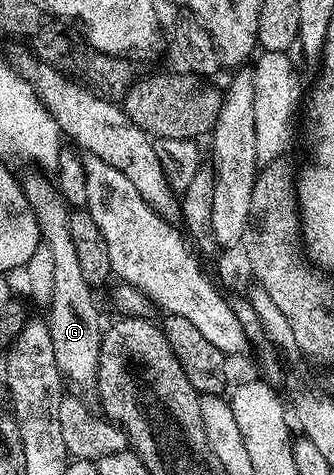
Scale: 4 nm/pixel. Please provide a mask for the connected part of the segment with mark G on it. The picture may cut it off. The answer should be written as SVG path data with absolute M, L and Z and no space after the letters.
M32 176L23 181L24 195L35 214L36 223L43 245L50 248L54 261L53 296L48 303L48 335L54 347L56 367L69 382L95 381L97 362L100 359L103 325L100 326L98 310L92 294L93 287L86 284L82 273L81 261L78 258L76 242L73 239L72 227L69 224L69 209L67 203L59 197L55 185L45 182L38 176Z

